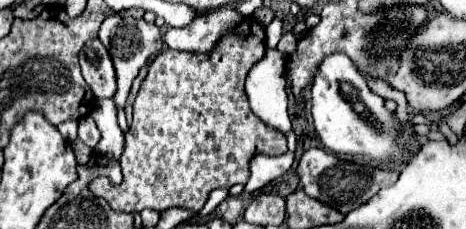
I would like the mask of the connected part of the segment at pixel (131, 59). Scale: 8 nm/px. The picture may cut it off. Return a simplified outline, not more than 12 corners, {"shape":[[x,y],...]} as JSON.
{"shape":[[108,16],[98,38],[112,54],[122,110],[132,80],[162,50],[156,24]]}

